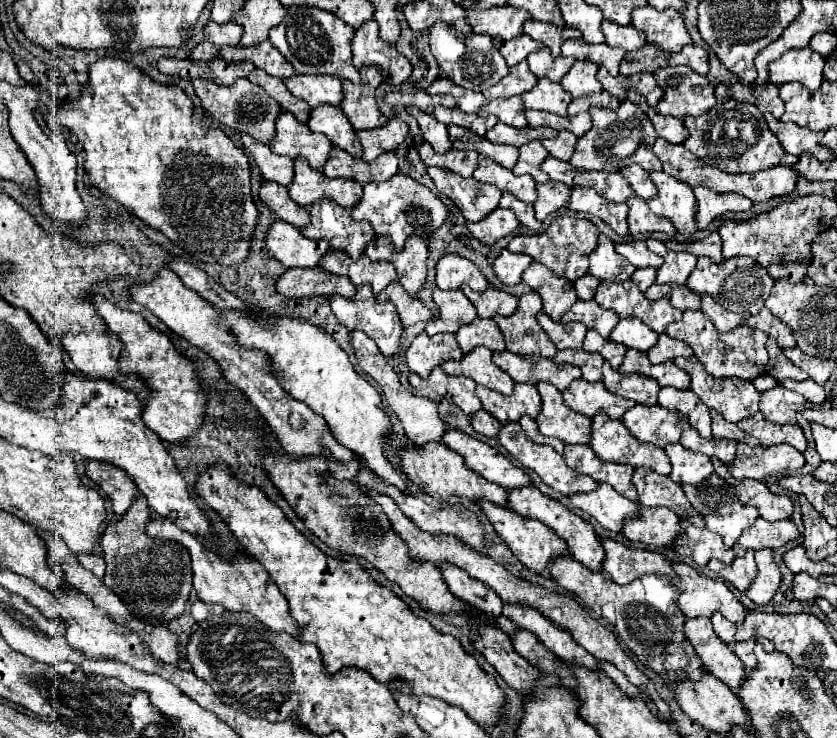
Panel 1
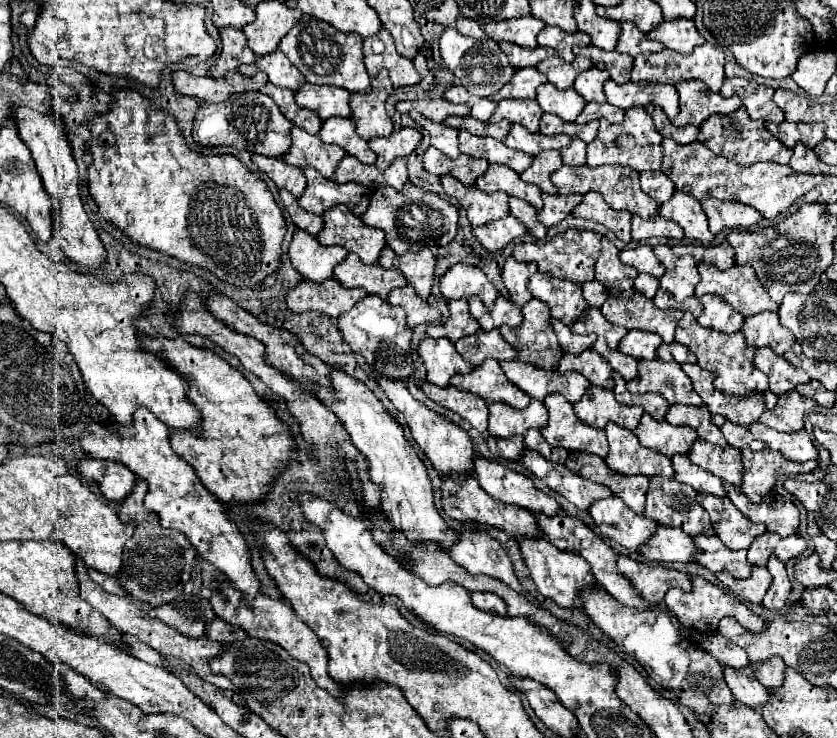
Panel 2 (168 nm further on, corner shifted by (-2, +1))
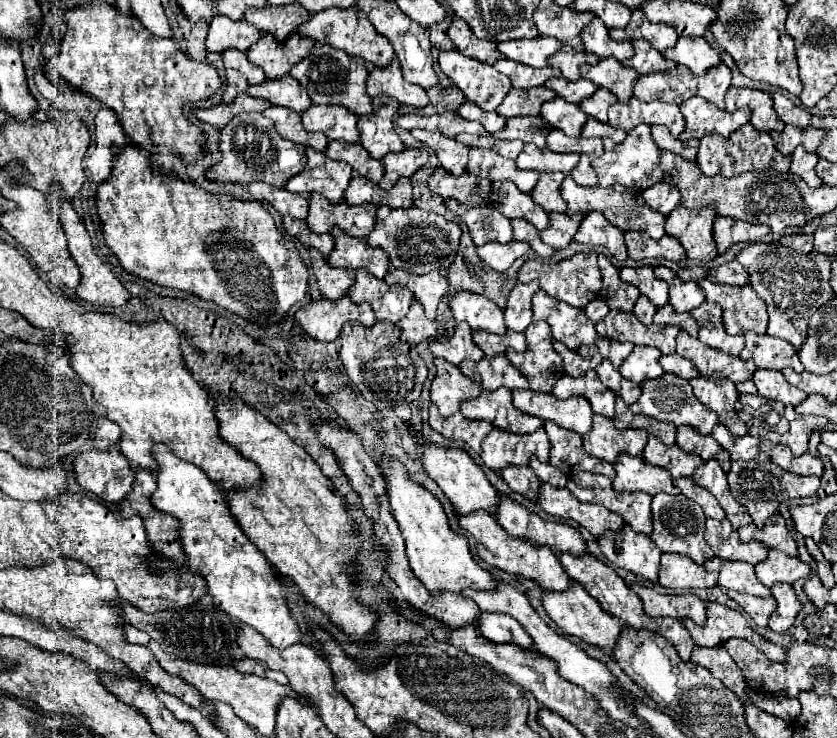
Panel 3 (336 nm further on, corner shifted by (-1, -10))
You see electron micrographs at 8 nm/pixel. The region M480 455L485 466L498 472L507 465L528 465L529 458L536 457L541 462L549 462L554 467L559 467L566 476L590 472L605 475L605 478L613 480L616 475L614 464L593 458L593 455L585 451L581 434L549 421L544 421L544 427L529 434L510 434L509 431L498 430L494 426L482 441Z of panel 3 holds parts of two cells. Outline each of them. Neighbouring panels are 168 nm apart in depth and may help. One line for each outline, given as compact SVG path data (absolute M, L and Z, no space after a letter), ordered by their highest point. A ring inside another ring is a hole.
M544 421L544 430L551 447L548 462L559 467L566 476L590 472L605 475L609 480L615 478L614 464L593 458L585 451L581 434L549 421Z
M494 426L482 441L480 455L485 466L500 472L507 465L528 465L532 457L548 462L550 449L544 427L529 434L510 434Z

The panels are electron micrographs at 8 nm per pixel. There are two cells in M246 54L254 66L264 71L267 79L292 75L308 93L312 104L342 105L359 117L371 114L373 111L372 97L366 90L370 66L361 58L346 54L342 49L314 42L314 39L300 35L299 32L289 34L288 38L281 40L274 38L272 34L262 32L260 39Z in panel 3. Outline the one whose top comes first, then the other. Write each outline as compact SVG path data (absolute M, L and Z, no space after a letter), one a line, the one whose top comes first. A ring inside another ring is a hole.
M262 32L260 39L251 46L246 54L247 58L249 58L249 61L253 63L254 66L264 71L267 79L278 79L284 78L286 74L289 74L292 65L301 62L301 59L309 55L313 47L314 39L300 35L299 32L289 34L288 38L281 40L274 38L272 34Z
M314 42L313 50L301 59L301 62L292 65L289 74L299 81L303 90L311 98L312 104L342 105L360 117L373 111L372 97L366 90L369 67L361 58L354 58L342 49Z

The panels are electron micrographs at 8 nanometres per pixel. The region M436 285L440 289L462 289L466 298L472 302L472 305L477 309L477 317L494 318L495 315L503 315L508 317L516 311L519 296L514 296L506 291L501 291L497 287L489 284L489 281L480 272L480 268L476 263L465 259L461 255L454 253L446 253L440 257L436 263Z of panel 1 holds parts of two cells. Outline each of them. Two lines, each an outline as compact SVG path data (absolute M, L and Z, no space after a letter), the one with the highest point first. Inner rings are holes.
M446 253L436 263L436 285L440 289L461 289L469 285L472 291L482 292L489 286L489 281L480 272L476 263L461 255Z
M492 284L482 292L472 291L469 285L464 285L461 289L466 298L476 307L477 317L494 318L495 315L508 317L517 309L519 296L501 291Z

